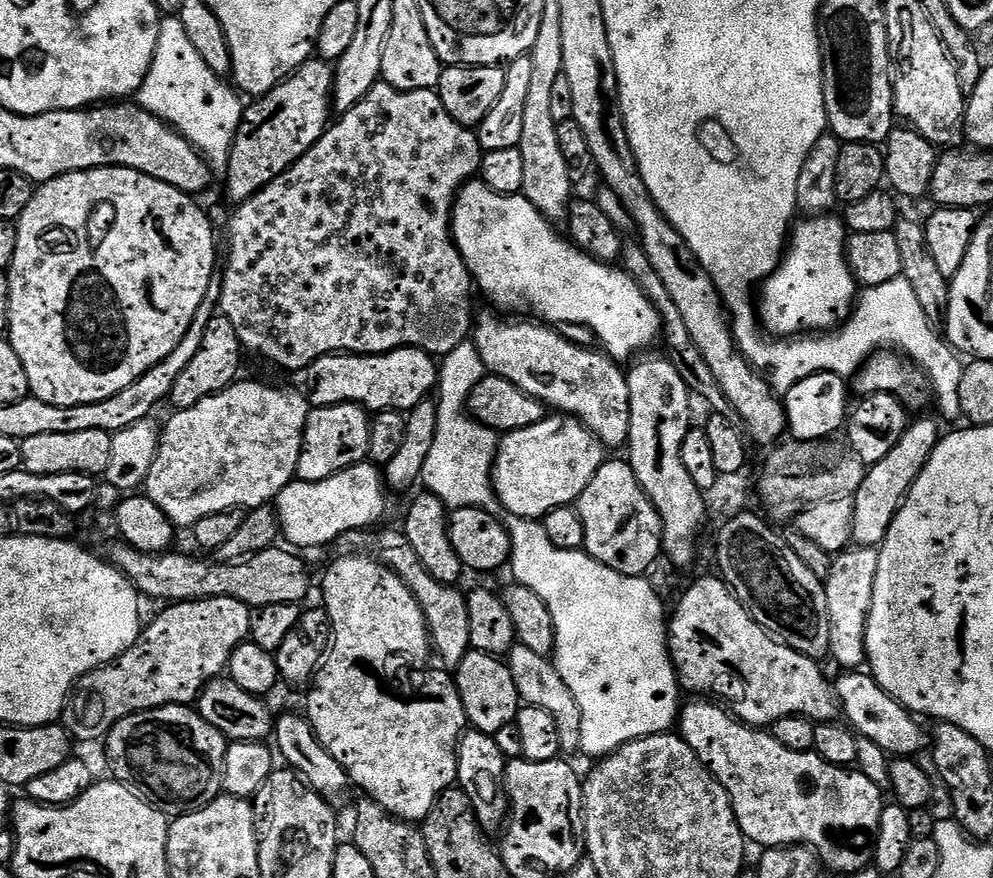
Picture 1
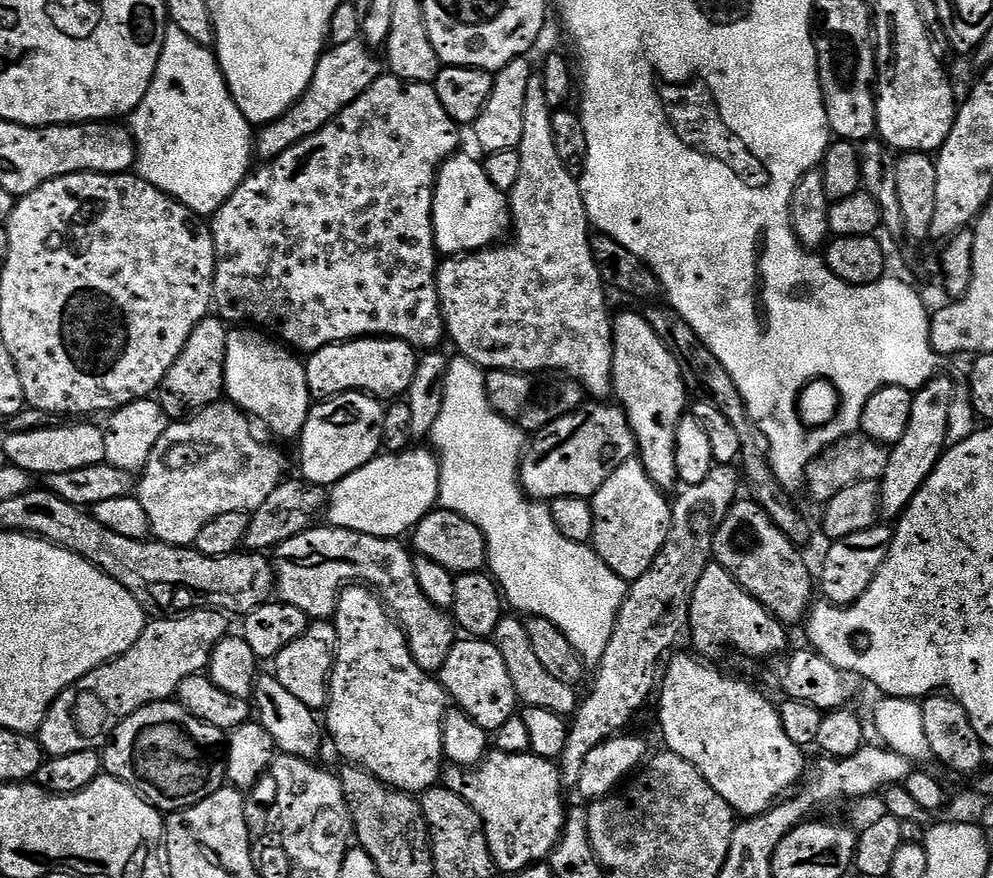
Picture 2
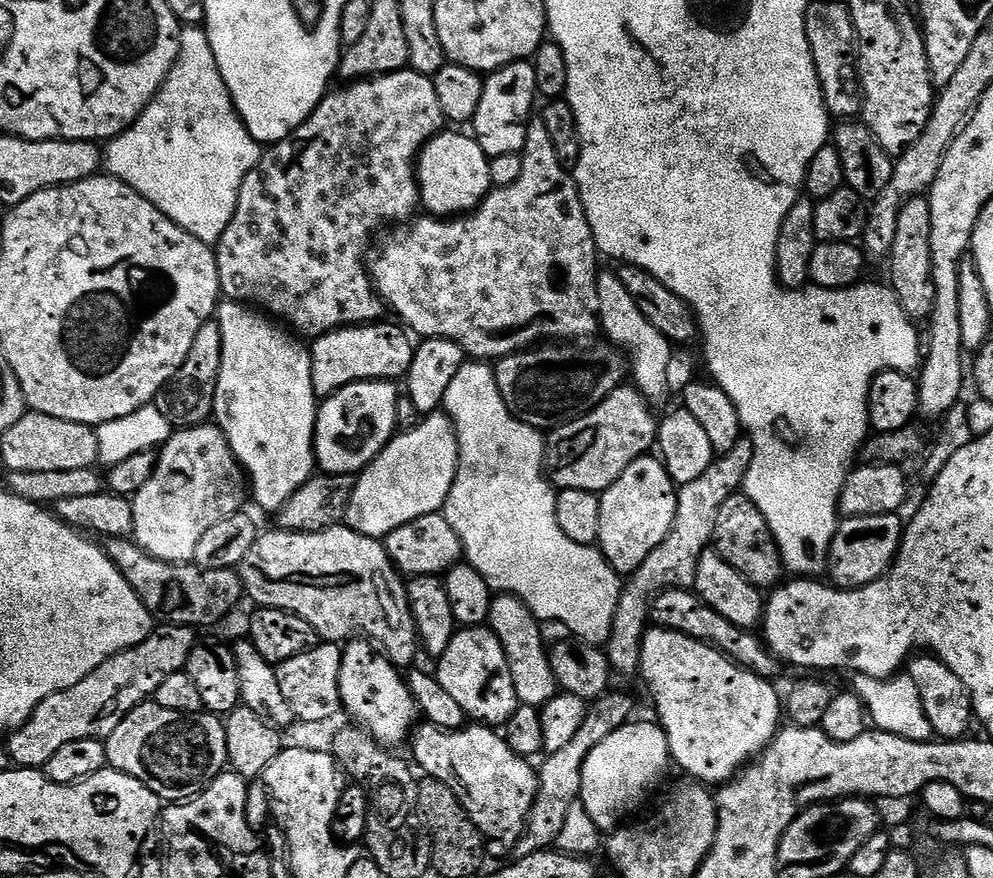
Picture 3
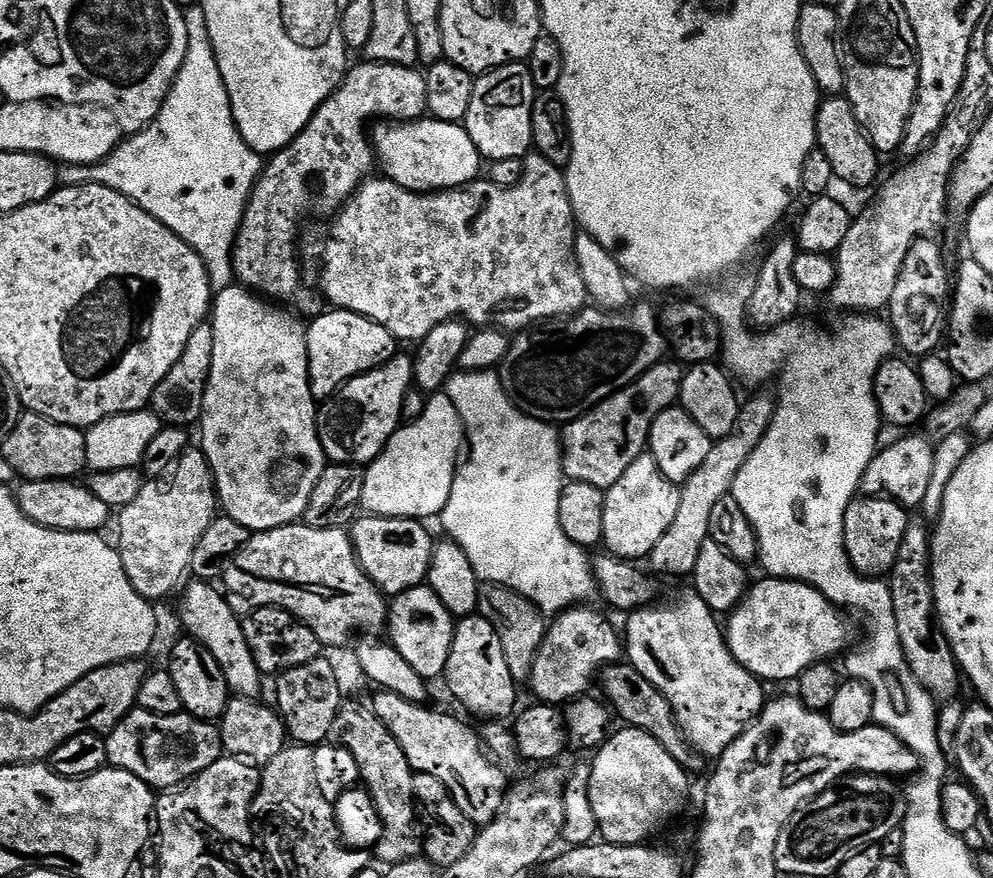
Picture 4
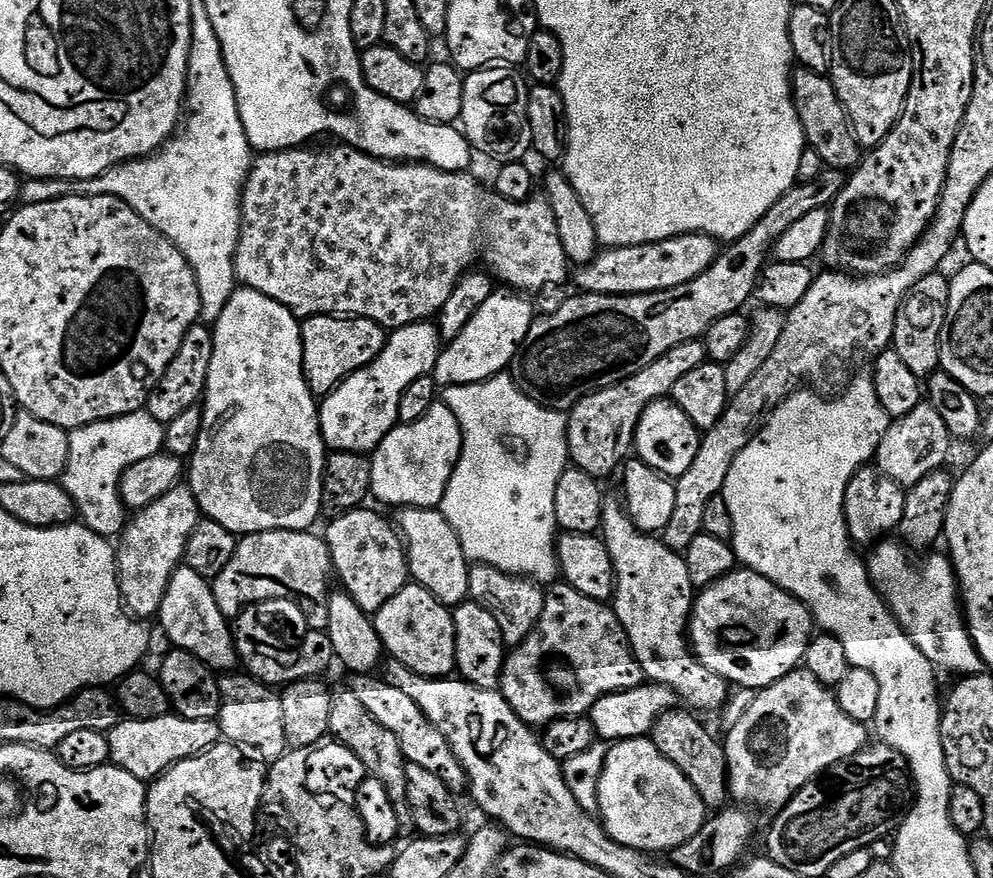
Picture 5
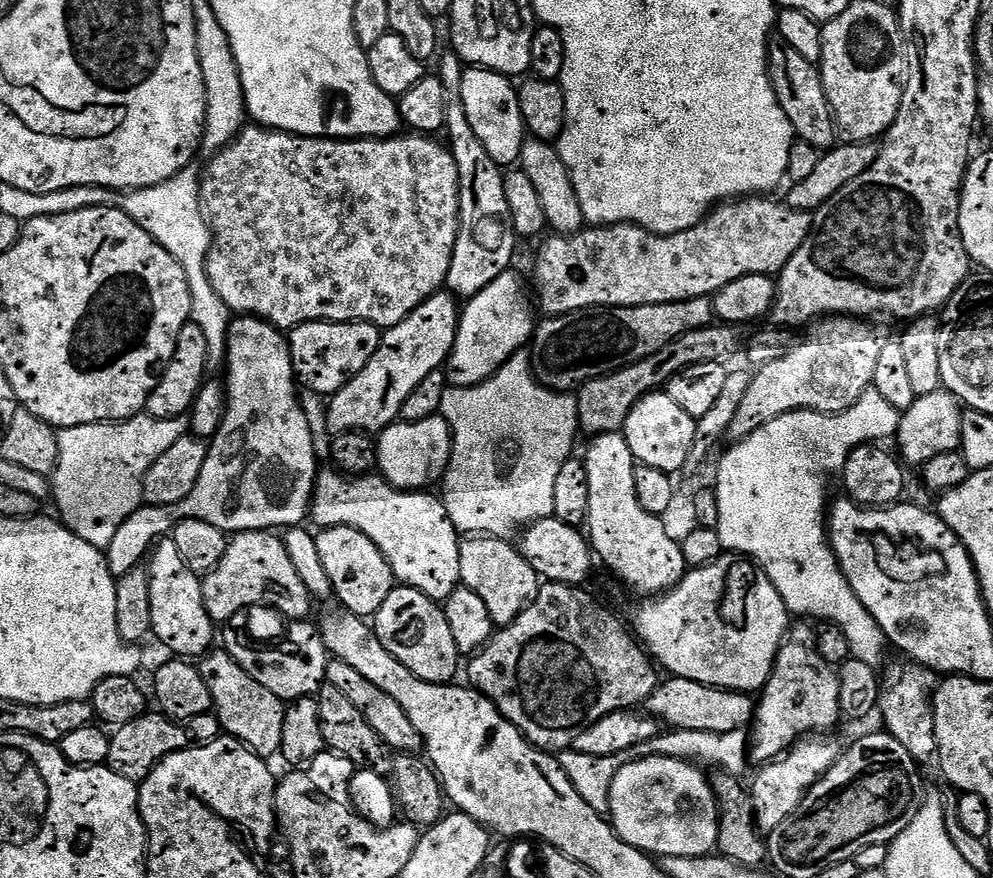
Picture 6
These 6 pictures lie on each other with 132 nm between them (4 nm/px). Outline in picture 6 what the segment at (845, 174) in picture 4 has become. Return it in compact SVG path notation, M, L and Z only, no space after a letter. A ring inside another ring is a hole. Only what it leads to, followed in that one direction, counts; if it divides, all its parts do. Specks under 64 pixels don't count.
M772 38L768 42L768 77L782 106L782 114L790 118L793 137L810 142L810 146L821 150L835 148L838 143L836 119L832 116L832 107L826 98L826 86L822 86L818 65L802 58L802 54L798 54L790 42Z

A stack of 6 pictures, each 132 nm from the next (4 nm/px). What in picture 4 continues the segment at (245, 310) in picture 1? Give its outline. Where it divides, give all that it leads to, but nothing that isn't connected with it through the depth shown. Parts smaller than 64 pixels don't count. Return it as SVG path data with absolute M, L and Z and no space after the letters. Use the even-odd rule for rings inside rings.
M373 60L359 63L353 63L344 73L343 82L336 87L330 98L326 98L326 102L322 102L308 127L302 129L283 150L275 153L269 159L272 160L269 164L267 161L263 165L260 179L252 187L252 196L244 207L236 245L232 248L232 271L235 279L243 287L269 301L291 306L301 317L315 318L326 308L321 293L315 287L312 289L304 285L300 260L296 257L296 239L300 236L300 223L303 222L304 216L310 215L313 208L318 215L331 217L339 212L348 203L348 199L360 189L360 185L373 175L377 167L376 153L368 133L373 122L418 120L428 111L426 78L423 71L397 64L379 64Z

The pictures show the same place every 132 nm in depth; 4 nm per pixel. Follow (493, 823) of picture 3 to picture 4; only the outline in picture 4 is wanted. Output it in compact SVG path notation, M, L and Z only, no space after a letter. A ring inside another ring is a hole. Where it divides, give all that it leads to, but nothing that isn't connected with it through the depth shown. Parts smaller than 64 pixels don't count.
M383 690L375 693L370 706L378 718L398 738L406 762L410 762L413 773L430 774L446 786L452 800L477 826L490 823L504 805L504 798L510 791L508 776L495 764L493 757L486 751L481 737L468 724L463 724L456 716L435 712L424 704L415 704L402 698L396 692ZM492 759L492 760L491 760Z

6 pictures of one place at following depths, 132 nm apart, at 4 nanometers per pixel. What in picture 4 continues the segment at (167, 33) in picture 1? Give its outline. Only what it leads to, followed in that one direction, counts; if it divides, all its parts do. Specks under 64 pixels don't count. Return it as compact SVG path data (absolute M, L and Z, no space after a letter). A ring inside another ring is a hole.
M193 6L184 12L188 24L186 58L178 70L176 80L160 108L160 113L141 132L129 136L104 160L97 164L70 164L63 167L58 180L63 187L73 188L79 184L97 184L110 190L118 190L130 198L142 210L162 222L178 238L182 238L202 258L212 283L213 293L233 287L232 248L244 217L244 207L252 196L252 187L260 179L261 153L252 151L242 138L230 106L230 94L210 42L203 8Z

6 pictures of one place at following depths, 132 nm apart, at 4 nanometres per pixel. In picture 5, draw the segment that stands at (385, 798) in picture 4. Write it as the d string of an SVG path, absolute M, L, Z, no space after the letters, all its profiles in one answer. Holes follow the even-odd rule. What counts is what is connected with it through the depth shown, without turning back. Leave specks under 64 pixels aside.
M344 686L337 692L335 689L331 693L328 731L334 737L335 743L345 744L360 759L365 773L369 777L377 779L385 787L390 802L396 806L407 805L406 766L408 761L402 754L402 746L398 746L398 738L394 738L394 733L386 730L386 726L382 726L382 722L377 722L358 702L358 698L353 694L351 687Z

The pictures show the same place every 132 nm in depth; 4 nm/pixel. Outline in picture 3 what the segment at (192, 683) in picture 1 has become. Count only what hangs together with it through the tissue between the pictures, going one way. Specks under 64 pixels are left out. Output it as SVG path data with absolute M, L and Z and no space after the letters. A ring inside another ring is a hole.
M166 624L157 627L145 640L138 642L138 646L122 650L106 662L102 662L102 666L86 674L82 682L70 686L64 692L50 694L50 698L42 701L34 710L34 714L30 714L28 721L7 737L9 761L17 768L40 770L46 762L50 762L50 758L54 758L55 752L62 750L62 746L67 746L69 742L82 742L82 738L104 740L112 733L114 726L118 726L118 722L126 718L126 714L130 714L140 704L149 703L155 697L158 686L162 686L165 678L187 669L190 650L198 639L196 632L195 627L186 624Z

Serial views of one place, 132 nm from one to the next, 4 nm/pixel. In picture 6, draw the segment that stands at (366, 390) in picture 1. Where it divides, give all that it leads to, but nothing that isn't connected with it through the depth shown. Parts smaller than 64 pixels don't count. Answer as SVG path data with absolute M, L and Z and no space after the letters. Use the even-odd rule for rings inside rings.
M333 320L299 324L287 333L297 381L323 398L335 396L342 386L346 386L346 382L353 380L372 361L381 335L381 329L364 320L352 320L349 324L335 324Z

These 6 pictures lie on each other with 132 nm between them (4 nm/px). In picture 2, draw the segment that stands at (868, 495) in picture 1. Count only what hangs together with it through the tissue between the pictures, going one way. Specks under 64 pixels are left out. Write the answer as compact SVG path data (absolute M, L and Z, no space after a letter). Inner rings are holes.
M937 374L923 384L912 397L910 422L906 434L896 444L891 445L886 462L886 474L879 480L880 516L895 521L908 503L918 494L924 479L934 470L948 444L948 425L952 423L952 384L943 374Z

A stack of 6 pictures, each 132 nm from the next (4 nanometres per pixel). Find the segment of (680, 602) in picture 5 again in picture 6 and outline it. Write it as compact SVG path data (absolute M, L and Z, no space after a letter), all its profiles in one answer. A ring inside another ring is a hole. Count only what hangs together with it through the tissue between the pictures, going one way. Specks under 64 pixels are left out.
M623 431L607 432L591 441L588 453L582 456L586 466L586 482L590 485L590 510L586 521L586 535L592 551L621 580L629 584L640 598L655 598L675 588L682 582L685 572L689 571L687 562L680 549L680 540L668 533L668 528L661 517L642 510L638 502L638 490L634 490L637 462Z

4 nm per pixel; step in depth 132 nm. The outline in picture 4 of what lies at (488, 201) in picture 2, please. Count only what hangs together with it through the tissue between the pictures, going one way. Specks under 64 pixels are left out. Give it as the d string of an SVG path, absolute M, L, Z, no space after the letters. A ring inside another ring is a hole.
M431 118L380 122L371 129L370 139L379 171L384 171L381 173L387 179L411 192L442 192L449 188L463 188L482 172L480 151L474 146L463 123L451 124Z

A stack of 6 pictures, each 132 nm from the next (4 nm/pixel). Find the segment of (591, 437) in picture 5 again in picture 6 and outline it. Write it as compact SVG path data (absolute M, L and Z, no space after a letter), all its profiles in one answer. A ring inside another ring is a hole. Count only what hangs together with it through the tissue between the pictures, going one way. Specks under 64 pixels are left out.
M732 326L696 328L693 332L682 334L677 340L671 340L666 346L662 346L658 354L650 354L650 358L642 358L642 362L634 362L622 370L612 372L609 376L586 382L575 393L580 428L592 432L593 437L607 432L621 431L630 410L634 410L638 401L650 392L663 389L668 380L674 378L674 374L678 374L691 364L715 360L724 362L727 361L727 356L734 355L736 332L737 329Z

